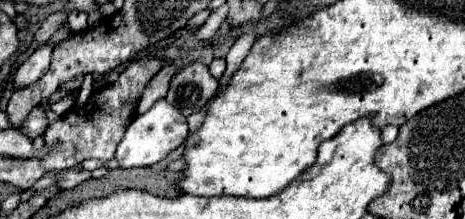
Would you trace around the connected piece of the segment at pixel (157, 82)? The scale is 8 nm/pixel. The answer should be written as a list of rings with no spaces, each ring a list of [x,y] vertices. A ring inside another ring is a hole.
[[[169,64],[165,66],[163,70],[159,70],[153,80],[145,86],[141,98],[137,100],[137,106],[135,106],[135,114],[143,114],[151,108],[151,104],[155,104],[159,98],[163,98],[167,94],[167,88],[169,88],[169,82],[171,82],[171,76],[177,72],[177,66]]]

